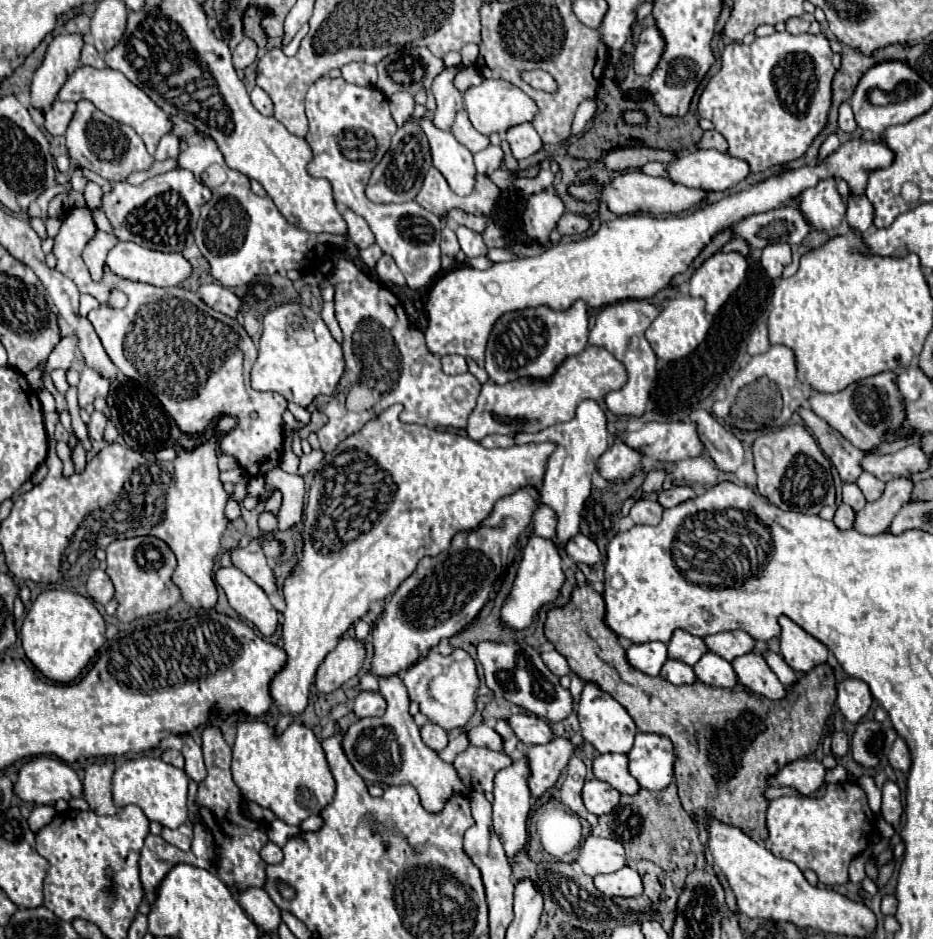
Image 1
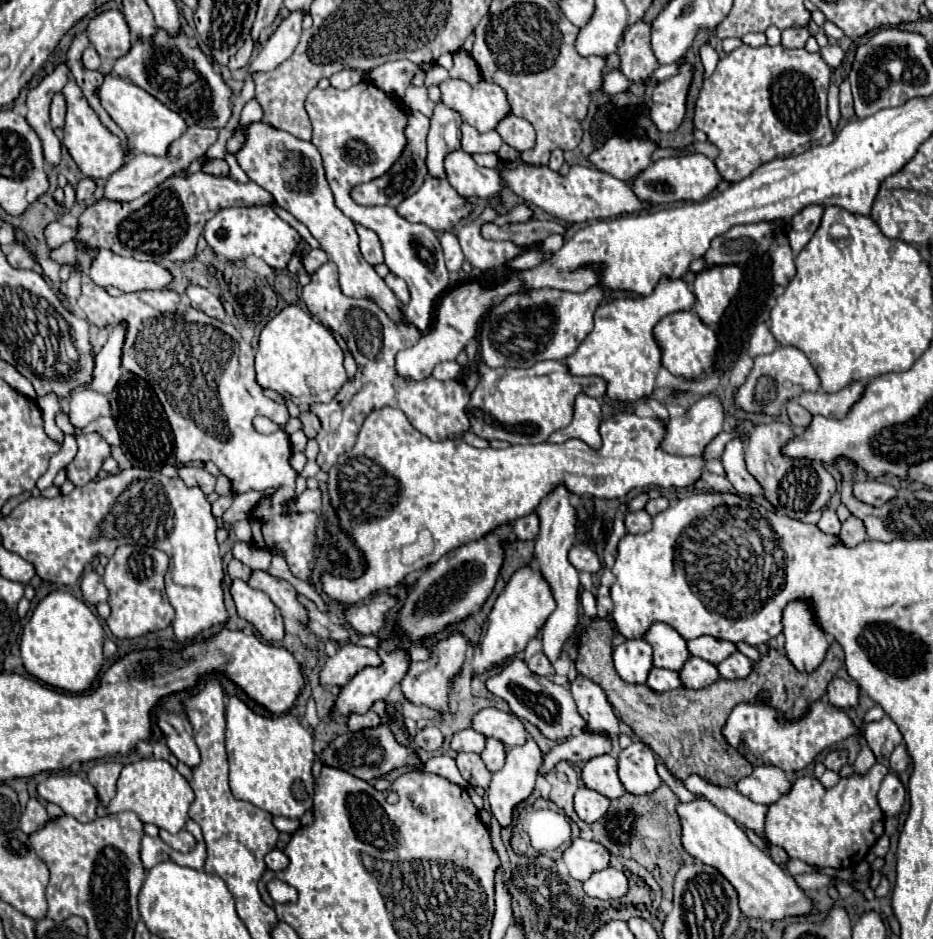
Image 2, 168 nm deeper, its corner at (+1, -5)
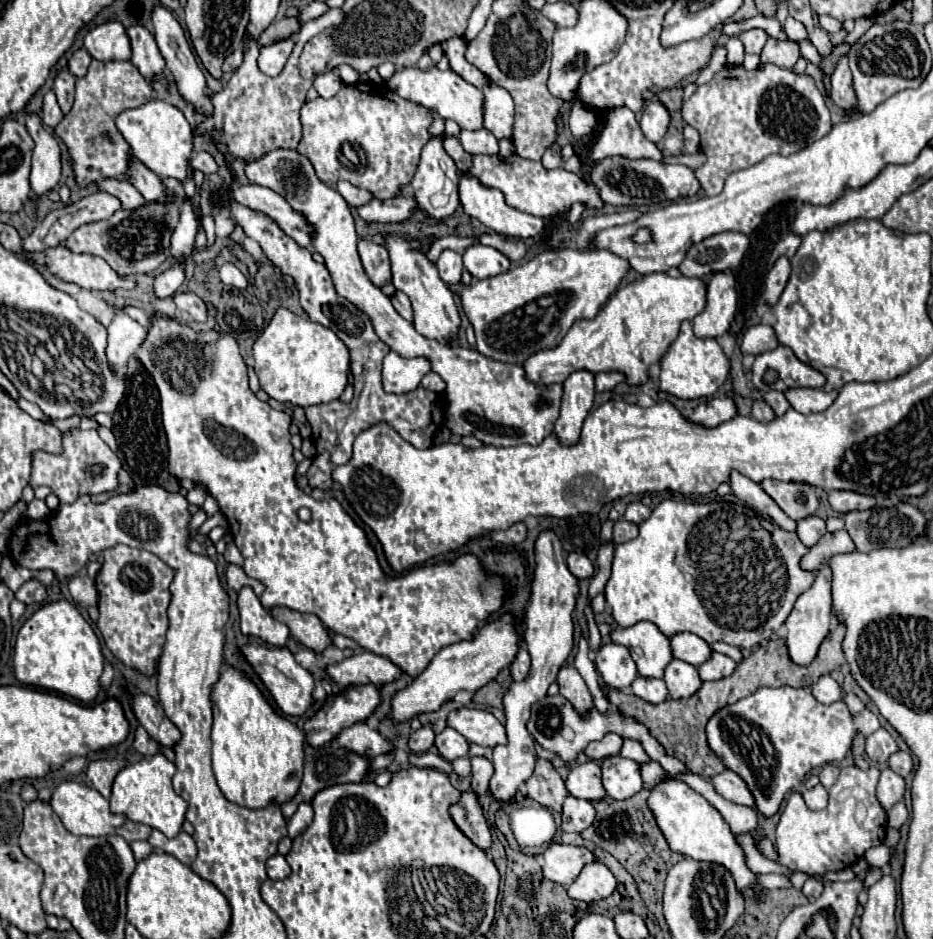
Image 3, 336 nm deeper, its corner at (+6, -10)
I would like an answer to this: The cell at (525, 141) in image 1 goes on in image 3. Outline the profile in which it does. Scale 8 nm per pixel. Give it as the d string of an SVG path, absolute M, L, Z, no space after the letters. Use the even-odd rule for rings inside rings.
M487 81L483 85L483 117L485 129L489 129L497 139L511 139L513 135L513 97L507 89Z

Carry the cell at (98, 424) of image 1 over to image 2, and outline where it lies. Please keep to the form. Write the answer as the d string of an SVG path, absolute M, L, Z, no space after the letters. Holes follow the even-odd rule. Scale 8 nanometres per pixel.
M96 432L80 434L76 442L78 442L78 454L70 464L72 474L68 474L68 478L76 486L84 486L96 478L102 466L102 460L110 454L110 444Z

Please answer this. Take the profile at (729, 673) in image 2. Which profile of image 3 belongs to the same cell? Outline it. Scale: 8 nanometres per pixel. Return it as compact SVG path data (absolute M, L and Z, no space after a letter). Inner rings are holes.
M711 653L711 657L697 667L699 677L703 681L715 681L715 679L723 679L727 675L731 675L735 671L737 663L733 659L727 659L727 655L721 653Z

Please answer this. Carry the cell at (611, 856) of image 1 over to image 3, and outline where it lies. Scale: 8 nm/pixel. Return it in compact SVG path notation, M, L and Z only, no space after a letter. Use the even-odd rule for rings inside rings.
M551 843L543 851L543 877L559 883L559 885L571 885L579 871L587 865L593 863L593 853L585 847L575 847L575 845L561 845L561 843Z

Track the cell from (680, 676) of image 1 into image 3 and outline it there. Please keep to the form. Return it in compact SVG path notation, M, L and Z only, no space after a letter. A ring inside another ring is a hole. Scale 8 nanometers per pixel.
M637 677L631 685L631 691L647 701L647 703L663 703L669 695L667 695L667 685L663 683L663 679L649 679L649 677Z

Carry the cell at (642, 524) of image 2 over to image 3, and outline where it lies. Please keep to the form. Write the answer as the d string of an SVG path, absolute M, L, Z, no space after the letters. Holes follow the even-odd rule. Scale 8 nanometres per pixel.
M619 519L613 527L613 543L619 545L619 543L627 543L631 539L635 539L637 535L637 525L635 523L627 523L625 519Z

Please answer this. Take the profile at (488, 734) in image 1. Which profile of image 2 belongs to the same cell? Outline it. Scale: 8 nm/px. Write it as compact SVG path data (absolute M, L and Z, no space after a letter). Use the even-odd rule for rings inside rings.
M468 728L468 730L460 730L454 734L452 742L450 742L452 750L456 752L482 752L486 748L486 736Z

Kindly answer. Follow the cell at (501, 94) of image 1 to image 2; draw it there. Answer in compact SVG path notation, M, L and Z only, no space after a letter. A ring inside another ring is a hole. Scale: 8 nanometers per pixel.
M446 80L440 84L442 100L456 112L462 120L474 126L478 132L496 130L498 122L510 114L510 102L506 92L494 82L468 84L464 80Z

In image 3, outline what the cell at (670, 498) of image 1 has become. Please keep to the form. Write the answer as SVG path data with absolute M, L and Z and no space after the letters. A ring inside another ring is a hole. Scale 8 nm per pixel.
M629 503L623 513L623 519L639 525L639 523L643 523L643 519L647 519L647 515L651 515L649 507L645 507L643 503Z

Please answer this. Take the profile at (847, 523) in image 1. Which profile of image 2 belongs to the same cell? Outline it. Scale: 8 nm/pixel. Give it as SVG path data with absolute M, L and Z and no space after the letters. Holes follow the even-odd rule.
M826 508L824 512L822 512L822 518L820 518L820 522L818 522L818 528L822 530L822 532L826 532L826 534L838 534L840 532L840 520L838 520L838 516L836 516L836 510L832 510L832 508Z

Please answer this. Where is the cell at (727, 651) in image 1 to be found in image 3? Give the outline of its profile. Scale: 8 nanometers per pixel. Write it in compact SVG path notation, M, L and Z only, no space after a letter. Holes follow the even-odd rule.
M677 633L677 635L669 637L669 643L671 643L673 657L677 657L689 665L695 665L695 667L699 667L701 663L705 663L711 657L709 645L693 633Z

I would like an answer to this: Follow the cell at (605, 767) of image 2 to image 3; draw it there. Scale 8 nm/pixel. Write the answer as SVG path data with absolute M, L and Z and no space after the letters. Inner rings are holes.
M587 761L587 763L573 767L565 779L565 787L577 799L595 801L595 799L605 797L603 783L601 783L601 771L595 761Z

